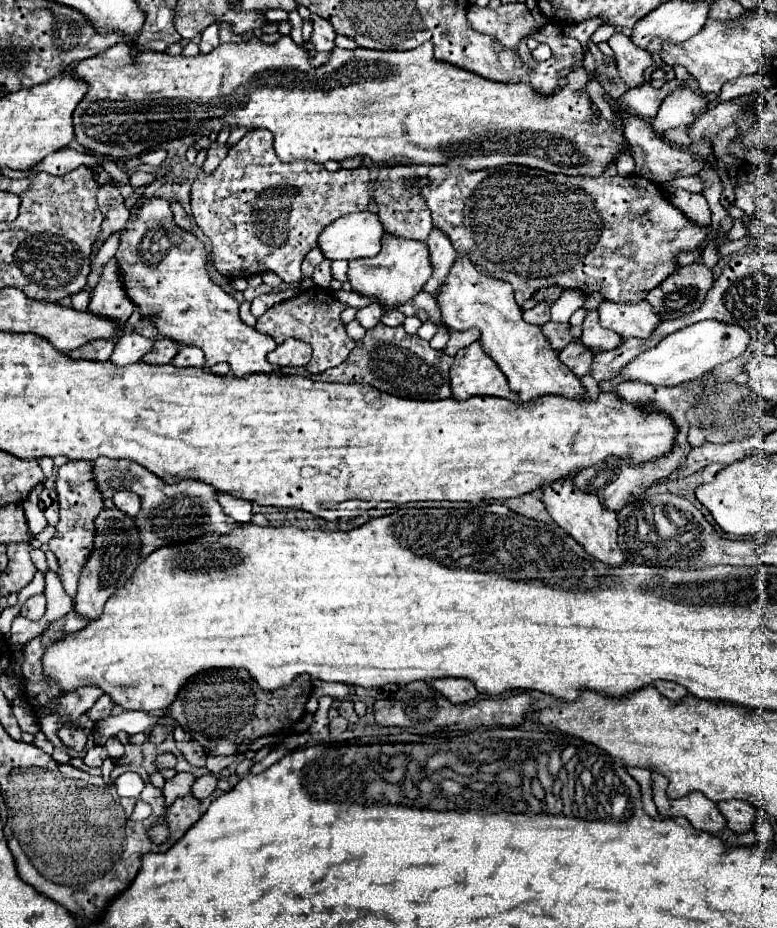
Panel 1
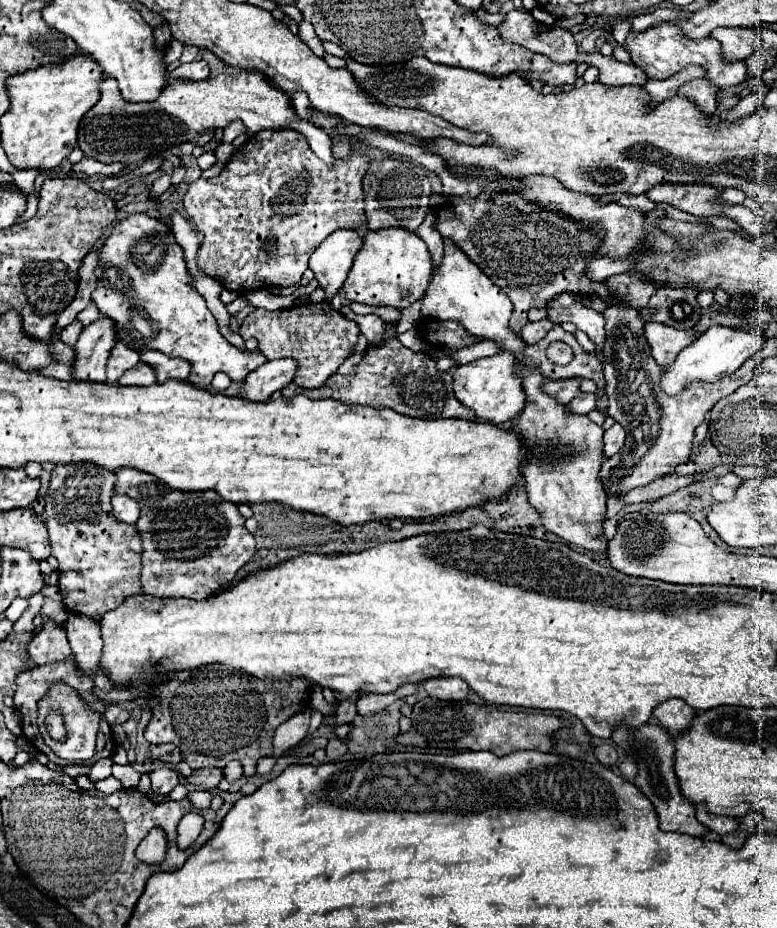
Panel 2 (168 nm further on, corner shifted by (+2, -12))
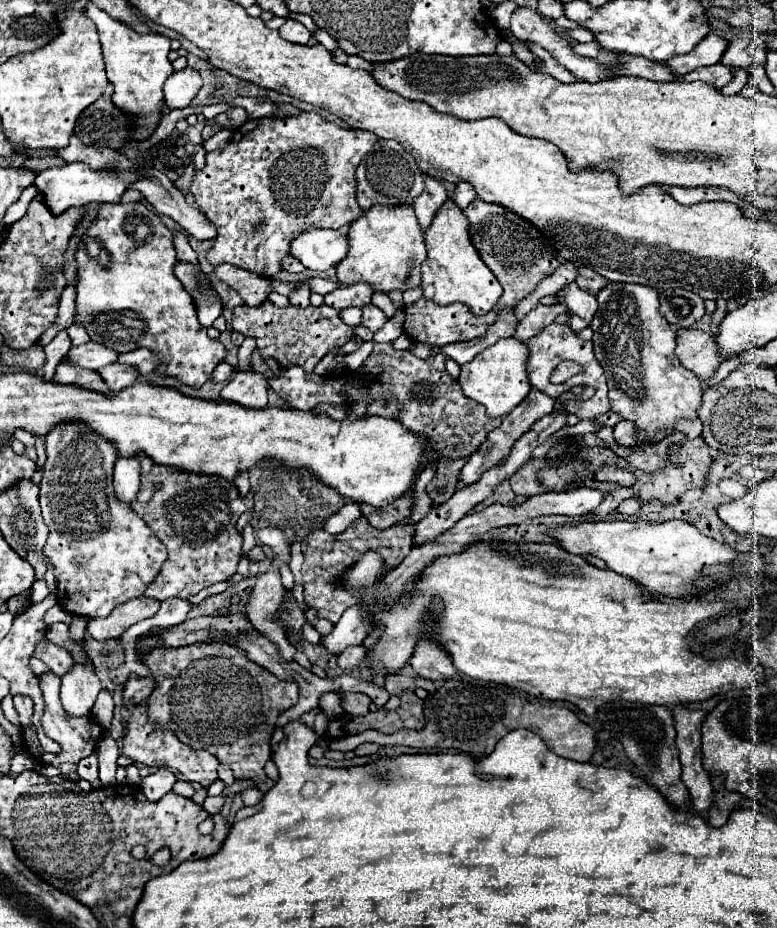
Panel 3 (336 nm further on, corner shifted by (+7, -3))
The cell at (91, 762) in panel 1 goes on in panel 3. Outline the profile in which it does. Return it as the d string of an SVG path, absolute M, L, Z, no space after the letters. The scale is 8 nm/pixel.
M105 734L105 738L97 744L97 756L99 756L99 780L103 786L115 784L115 770L117 770L117 758L119 758L119 748L117 742Z

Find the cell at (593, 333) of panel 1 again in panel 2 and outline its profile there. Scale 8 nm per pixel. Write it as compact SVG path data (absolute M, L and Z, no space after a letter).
M562 293L560 297L554 297L546 305L548 319L554 323L570 321L580 331L584 331L596 345L604 345L604 317L598 311L588 309L582 303L582 297L576 293Z

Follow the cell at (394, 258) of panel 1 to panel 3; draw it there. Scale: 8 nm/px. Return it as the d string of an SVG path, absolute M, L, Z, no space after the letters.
M375 206L367 214L361 214L355 222L351 222L347 236L349 236L349 254L337 266L337 280L343 286L355 284L355 282L365 282L373 290L405 292L405 290L417 288L421 284L419 266L425 260L425 244L423 244L423 232L417 224L417 218L415 218L411 206Z

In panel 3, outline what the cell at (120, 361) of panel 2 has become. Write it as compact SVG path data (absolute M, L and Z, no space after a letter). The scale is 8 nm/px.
M89 340L87 344L81 344L81 346L75 346L67 352L67 358L69 362L73 364L79 364L81 368L89 368L89 370L99 370L107 364L113 364L117 362L117 352L99 344L99 342L93 342Z

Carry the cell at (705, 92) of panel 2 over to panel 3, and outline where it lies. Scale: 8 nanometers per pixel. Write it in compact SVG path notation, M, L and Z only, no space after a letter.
M713 64L713 66L707 66L707 68L697 68L693 72L689 72L683 80L691 82L691 80L701 80L701 82L707 82L711 86L715 86L717 90L721 90L727 82L731 82L733 74L731 74L731 68L729 66L723 66L723 64Z

